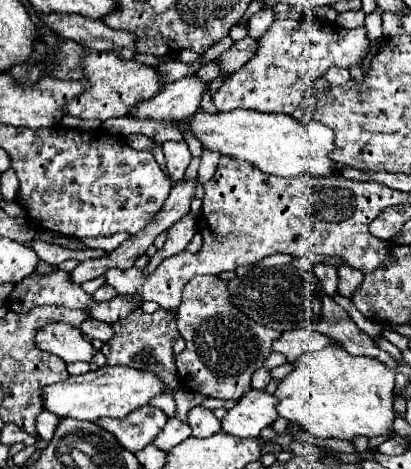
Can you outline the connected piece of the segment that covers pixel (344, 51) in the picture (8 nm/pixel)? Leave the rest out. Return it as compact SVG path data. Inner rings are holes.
M276 19L270 29L258 39L256 55L212 97L212 103L220 111L232 109L254 109L264 113L288 113L300 109L306 89L324 77L330 67L350 69L360 65L370 47L366 27L344 29L336 23L320 23L306 19Z

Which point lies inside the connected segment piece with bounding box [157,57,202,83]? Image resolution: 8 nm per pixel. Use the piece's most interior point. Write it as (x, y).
(173, 70)

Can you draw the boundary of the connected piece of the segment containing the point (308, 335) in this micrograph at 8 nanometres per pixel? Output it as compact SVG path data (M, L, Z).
M294 329L294 331L282 333L282 337L274 343L274 351L280 351L288 357L288 361L294 361L294 359L300 359L300 355L304 353L320 351L328 343L332 343L330 337L314 329Z

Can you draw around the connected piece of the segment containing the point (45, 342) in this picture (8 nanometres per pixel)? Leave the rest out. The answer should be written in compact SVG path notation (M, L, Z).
M52 323L38 331L36 345L48 353L62 357L66 363L88 361L98 353L90 341L86 341L80 329L68 327L66 323Z

